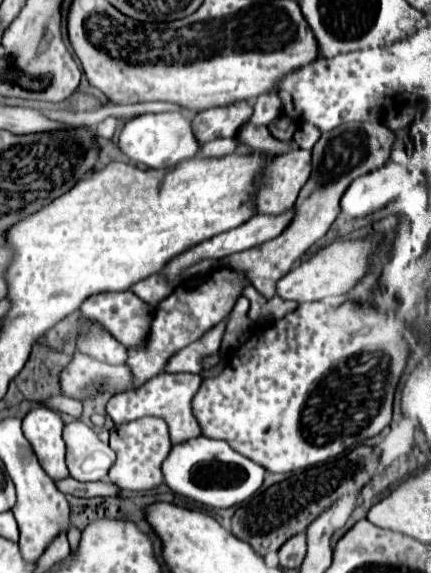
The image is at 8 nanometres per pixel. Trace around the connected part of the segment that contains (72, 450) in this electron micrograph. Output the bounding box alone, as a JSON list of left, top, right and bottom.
[63,420,115,482]

